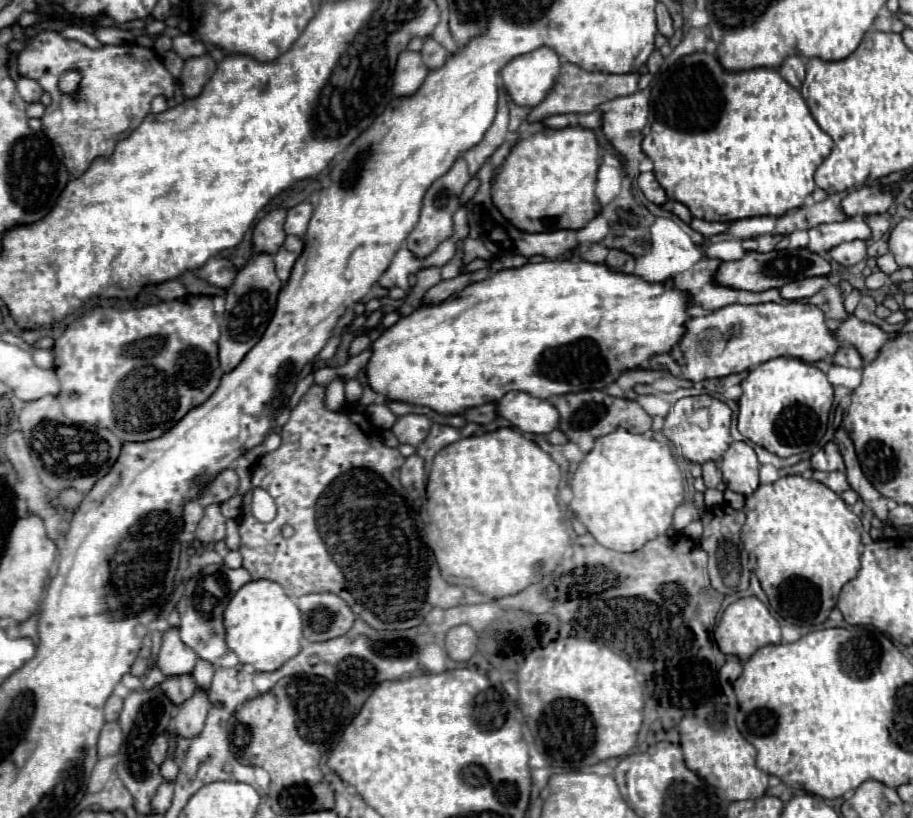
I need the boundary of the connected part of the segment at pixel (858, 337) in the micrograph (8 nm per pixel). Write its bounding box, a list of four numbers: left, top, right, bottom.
[833,314,895,364]

